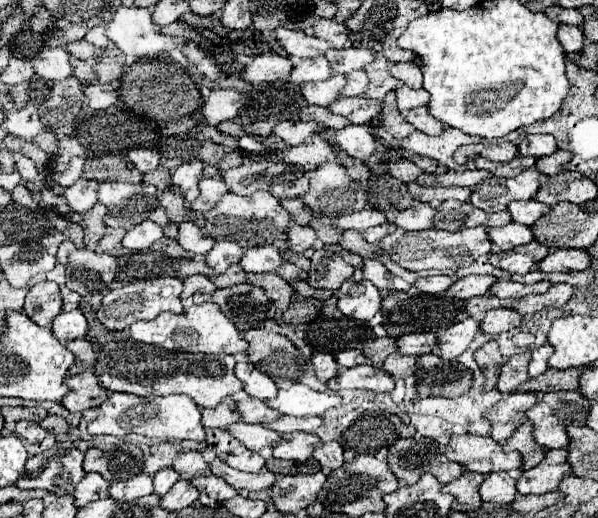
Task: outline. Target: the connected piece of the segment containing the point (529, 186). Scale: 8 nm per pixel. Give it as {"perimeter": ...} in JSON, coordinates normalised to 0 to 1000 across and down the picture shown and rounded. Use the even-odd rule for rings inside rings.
{"perimeter":[[[885,324],[861,344],[814,340],[791,363],[784,390],[811,409],[838,409],[858,386],[895,382],[901,363],[901,344],[905,336],[898,332],[898,324]]]}

